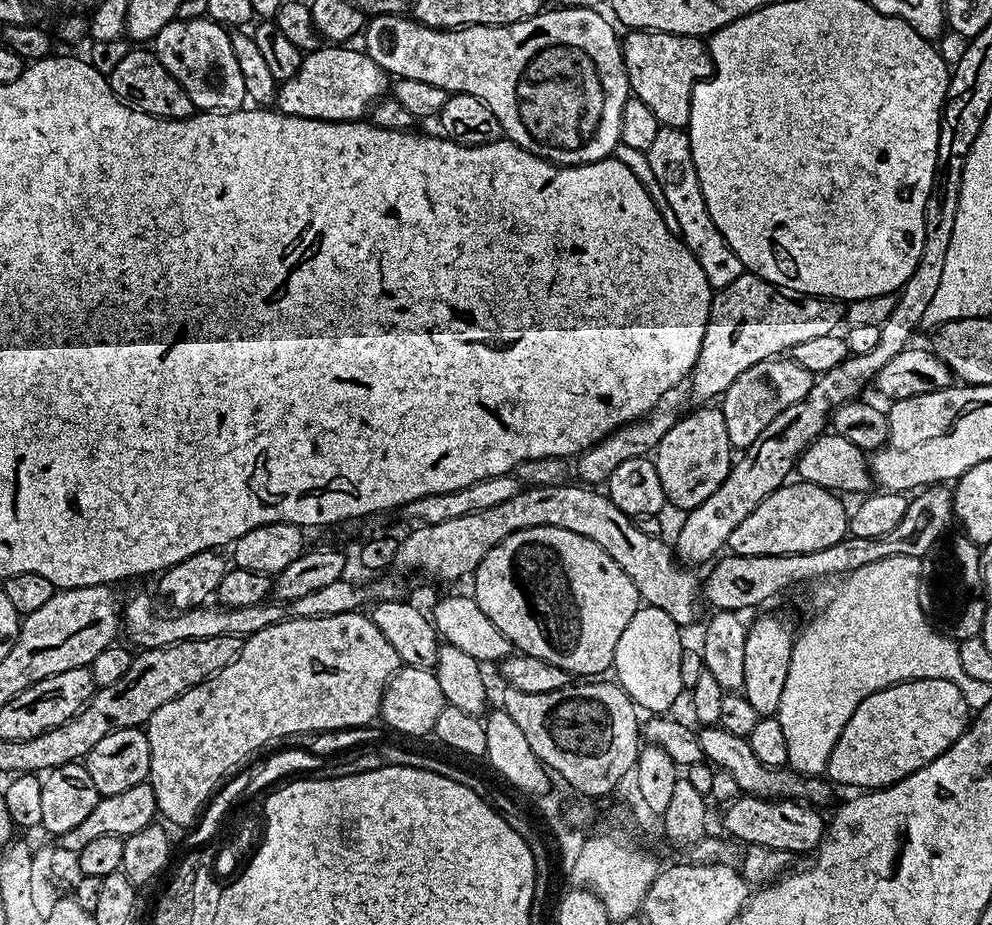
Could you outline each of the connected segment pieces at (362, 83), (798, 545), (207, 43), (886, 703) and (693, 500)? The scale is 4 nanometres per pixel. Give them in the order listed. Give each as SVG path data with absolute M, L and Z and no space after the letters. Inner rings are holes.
M321 46L305 55L298 66L298 74L283 81L276 90L275 111L298 118L314 118L326 122L346 122L347 120L364 120L376 101L389 91L390 77L382 71L367 52L352 46Z
M786 482L770 494L730 534L727 551L733 556L800 555L834 546L849 535L849 509L837 493L817 484Z
M171 20L154 38L156 56L170 70L170 74L180 83L182 90L190 98L193 109L201 112L237 112L246 104L246 82L242 82L242 70L238 70L238 58L234 58L234 46L229 29L223 24L215 24L212 20Z
M903 680L900 684L891 684L888 688L870 694L854 710L850 722L842 730L838 742L828 759L827 779L832 782L841 780L844 784L853 784L856 790L875 790L898 783L902 778L922 770L934 758L958 742L958 738L968 728L970 709L962 690L949 680Z
M696 406L693 412L681 415L668 431L666 438L658 442L654 463L658 479L662 482L664 499L669 505L683 510L697 508L730 474L734 463L734 449L726 434L721 409L716 406ZM714 407L714 408L712 408Z

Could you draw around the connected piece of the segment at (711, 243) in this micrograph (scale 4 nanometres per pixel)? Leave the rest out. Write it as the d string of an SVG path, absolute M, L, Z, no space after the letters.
M660 127L653 145L648 151L650 170L654 170L656 184L662 186L662 194L666 194L666 202L670 210L674 210L675 231L684 245L698 258L698 266L702 266L702 274L706 274L706 282L713 290L730 286L734 278L745 275L743 262L730 250L726 238L714 226L710 218L710 210L706 210L706 198L702 198L702 186L698 182L698 170L694 170L694 158L690 154L690 138L683 128Z

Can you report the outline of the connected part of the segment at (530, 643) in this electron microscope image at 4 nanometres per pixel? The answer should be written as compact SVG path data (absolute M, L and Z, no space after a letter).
M534 526L530 530L518 530L510 534L510 538L498 542L498 546L494 546L494 550L490 550L486 558L482 558L482 562L474 573L474 579L476 581L473 582L470 592L475 596L478 606L482 606L482 614L486 614L486 618L490 618L490 622L494 622L494 626L498 626L502 634L506 634L506 638L512 643L517 653L542 658L542 662L550 662L576 678L596 678L612 668L618 638L622 638L622 630L626 630L630 618L634 618L634 614L642 607L642 601L634 582L630 582L626 570L618 566L618 562L614 562L614 558L610 558L610 554L606 554L602 546L598 546L590 538L582 538L582 534L574 534L570 530L562 530L554 526Z

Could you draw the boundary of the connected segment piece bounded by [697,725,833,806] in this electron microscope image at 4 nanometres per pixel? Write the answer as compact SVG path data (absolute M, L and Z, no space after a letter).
M719 725L701 727L697 736L705 759L732 774L741 793L745 795L761 796L766 800L798 800L812 806L821 806L820 804L826 803L832 796L833 785L827 779L820 776L802 776L799 772L766 766L754 754L745 737L730 734Z

